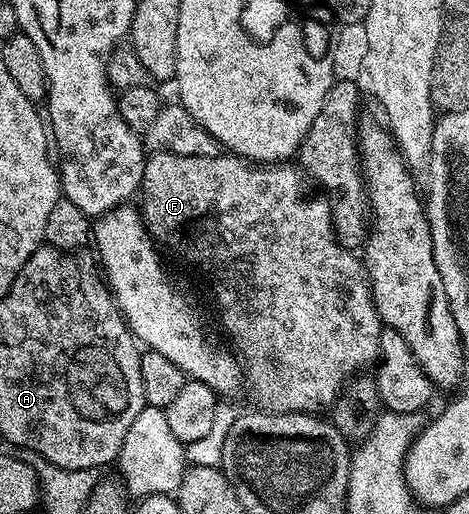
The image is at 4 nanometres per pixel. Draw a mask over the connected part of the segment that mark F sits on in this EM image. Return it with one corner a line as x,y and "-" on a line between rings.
153,152
146,157
145,167
143,168
143,180
141,181
141,188
139,191
139,209
141,211
141,218
145,222
146,228
149,230
149,235
153,237
154,243
158,247
170,250
173,254
178,254
185,262
190,262
203,277
209,281
209,286
213,289
213,302
217,305
217,314
221,317
221,326
225,329
225,334
230,338
232,349
239,355
240,361
243,363
243,374
247,379
247,386
254,390
253,398
258,402
260,409
265,412
272,412
274,414
311,414
314,416
320,415
322,412
328,411
333,403
341,396
341,391
345,389
345,383
350,378
360,375
362,372
374,365
378,361
381,353
381,331
383,323
375,304
373,303
373,289
369,286
369,275
365,273
364,261
354,251
349,250
343,246
340,240
337,239
337,233
333,230
333,206
325,198
320,198
317,194
309,194
310,183
307,181
306,175
302,173
296,165
293,164
258,164
248,161
244,158
238,158
228,152
222,152
215,156
179,156
178,154
162,154
160,152

